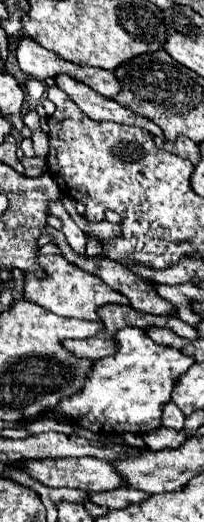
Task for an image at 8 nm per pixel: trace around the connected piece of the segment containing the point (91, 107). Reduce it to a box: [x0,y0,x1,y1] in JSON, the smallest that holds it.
[55,74,163,138]

